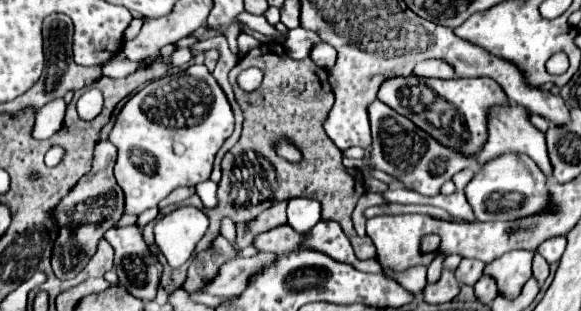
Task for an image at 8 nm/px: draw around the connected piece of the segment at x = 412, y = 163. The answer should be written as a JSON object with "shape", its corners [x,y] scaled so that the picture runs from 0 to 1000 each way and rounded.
{"shape":[[[644,322],[637,334],[637,399],[640,399],[640,463],[627,508],[647,508],[644,540],[671,559],[678,579],[692,585],[695,605],[713,611],[730,630],[754,630],[757,605],[768,579],[775,579],[795,540],[806,540],[819,521],[819,508],[788,508],[778,482],[754,469],[747,444],[740,444],[730,418],[719,418],[702,379],[688,373],[661,328]]]}

